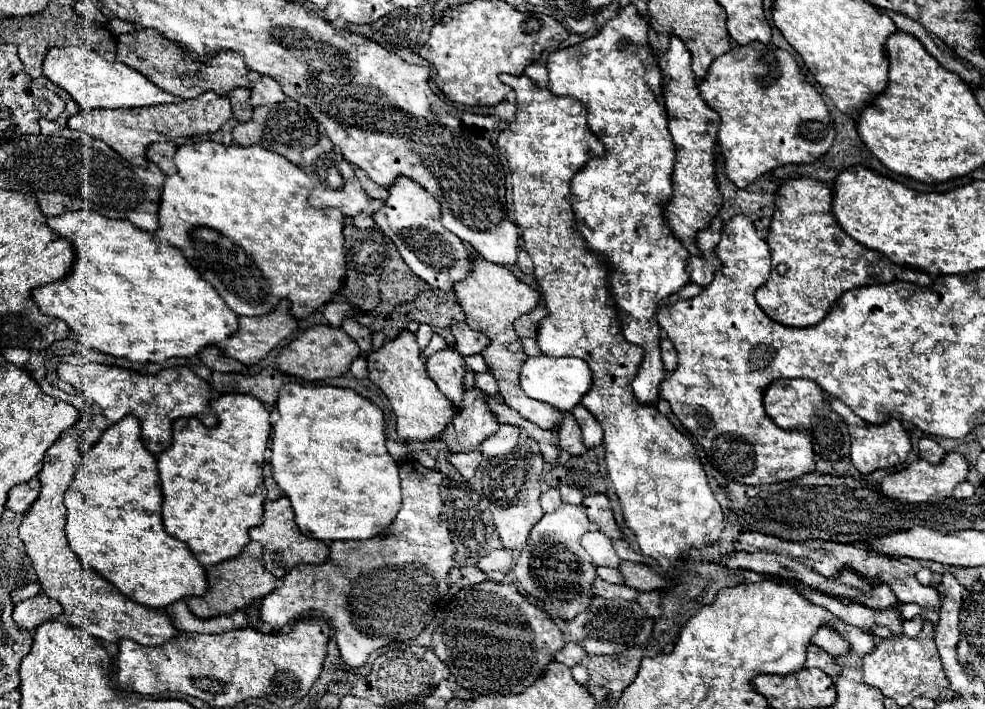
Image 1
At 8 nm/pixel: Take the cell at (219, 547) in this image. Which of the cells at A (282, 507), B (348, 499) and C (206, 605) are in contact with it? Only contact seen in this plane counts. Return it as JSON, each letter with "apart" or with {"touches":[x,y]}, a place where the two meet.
{"A":{"touches":[258,525]},"B":{"touches":[270,436]},"C":{"touches":[230,557]}}

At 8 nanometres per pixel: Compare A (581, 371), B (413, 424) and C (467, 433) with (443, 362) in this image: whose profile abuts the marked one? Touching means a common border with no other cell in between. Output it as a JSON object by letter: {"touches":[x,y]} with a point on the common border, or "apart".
{"A":"apart","B":{"touches":[437,386]},"C":{"touches":[461,402]}}

